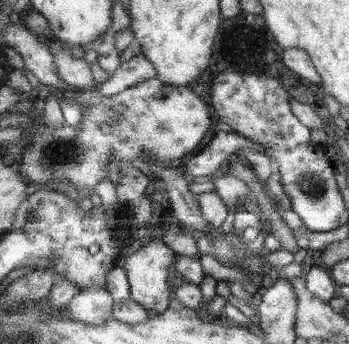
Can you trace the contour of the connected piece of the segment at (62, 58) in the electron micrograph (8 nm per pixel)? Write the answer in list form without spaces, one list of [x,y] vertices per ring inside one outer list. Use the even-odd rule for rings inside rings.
[[[50,42],[50,51],[54,53],[56,69],[60,77],[68,84],[79,89],[89,89],[97,86],[94,78],[94,68],[84,59],[75,58],[70,47],[59,42]]]

